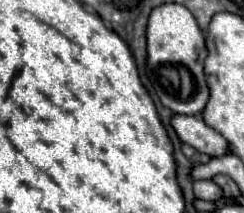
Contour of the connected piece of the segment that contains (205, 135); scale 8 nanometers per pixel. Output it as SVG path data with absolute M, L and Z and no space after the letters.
M173 115L171 125L181 143L195 147L199 153L207 153L209 157L227 153L227 141L217 131L207 127L203 119L195 115Z

